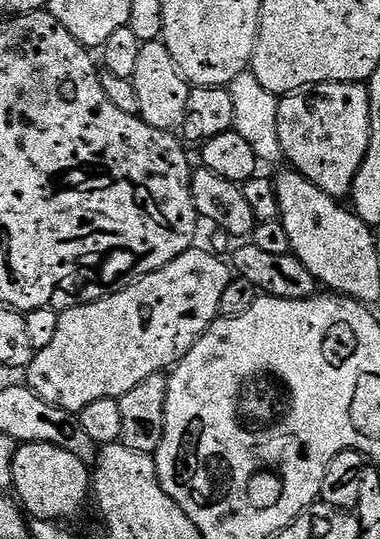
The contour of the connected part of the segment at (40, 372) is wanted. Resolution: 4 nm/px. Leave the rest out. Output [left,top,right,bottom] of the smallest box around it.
[25,248,233,415]

